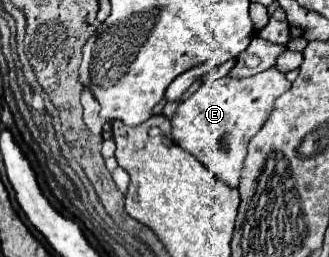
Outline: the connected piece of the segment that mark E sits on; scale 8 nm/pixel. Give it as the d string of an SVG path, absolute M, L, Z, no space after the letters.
M276 66L248 78L224 76L220 80L208 80L198 92L184 100L172 116L174 140L178 146L204 162L218 180L238 186L240 168L246 158L246 144L262 128L274 100L288 88L290 82Z

